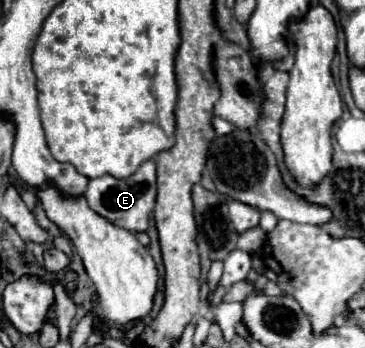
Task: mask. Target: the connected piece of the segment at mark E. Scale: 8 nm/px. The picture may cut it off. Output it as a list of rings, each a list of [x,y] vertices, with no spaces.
[[[154,161],[142,163],[138,171],[128,179],[116,179],[112,175],[102,175],[92,179],[86,189],[86,201],[92,211],[108,219],[112,225],[122,227],[130,233],[146,231],[156,203],[156,163]]]

